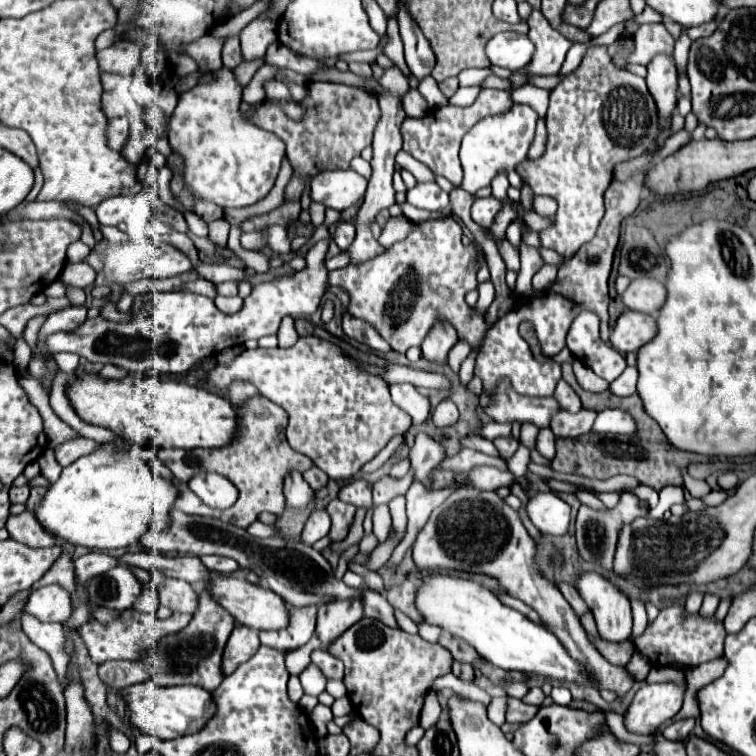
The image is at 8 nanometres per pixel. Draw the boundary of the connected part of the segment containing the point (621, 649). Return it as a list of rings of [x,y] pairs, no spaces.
[[[589,635],[589,641],[591,645],[595,645],[595,649],[605,657],[609,659],[613,665],[627,665],[633,657],[633,643],[631,639],[623,641],[623,643],[611,643],[607,639],[601,639],[601,637],[591,637]]]

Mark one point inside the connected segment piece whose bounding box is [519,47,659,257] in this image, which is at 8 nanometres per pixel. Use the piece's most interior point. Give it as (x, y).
(598, 117)

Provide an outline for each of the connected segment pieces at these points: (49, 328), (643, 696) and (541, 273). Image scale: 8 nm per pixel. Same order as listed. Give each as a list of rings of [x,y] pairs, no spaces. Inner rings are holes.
[[[67,307],[47,317],[41,327],[41,333],[49,335],[53,331],[75,331],[83,321],[85,321],[85,307]]]
[[[645,683],[623,715],[625,729],[635,735],[651,735],[679,713],[683,693],[685,687],[673,683]]]
[[[545,263],[543,269],[539,269],[537,275],[533,277],[533,287],[535,289],[545,289],[545,287],[549,287],[555,281],[555,277],[557,277],[557,267]]]

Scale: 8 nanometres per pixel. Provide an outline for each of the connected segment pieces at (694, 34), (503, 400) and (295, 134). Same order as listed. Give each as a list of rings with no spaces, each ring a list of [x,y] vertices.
[[[719,19],[713,23],[705,23],[705,25],[699,25],[699,27],[691,27],[691,29],[687,29],[685,33],[689,35],[689,39],[691,41],[695,41],[695,39],[701,39],[701,37],[707,37],[707,35],[711,35],[715,29],[717,29],[717,25],[719,25]]]
[[[507,381],[499,383],[499,395],[481,395],[483,411],[497,423],[533,423],[537,427],[549,427],[551,415],[559,411],[559,403],[553,397],[527,397],[515,393]]]
[[[309,83],[307,87],[307,97],[303,101],[299,101],[299,105],[303,107],[303,117],[301,119],[291,119],[285,111],[283,105],[287,103],[285,99],[267,99],[265,103],[261,103],[259,107],[253,107],[245,113],[245,119],[265,131],[275,133],[277,137],[281,137],[289,149],[287,159],[293,167],[293,175],[285,187],[285,203],[291,201],[301,201],[303,191],[311,185],[311,179],[315,175],[319,175],[319,171],[335,171],[335,169],[349,169],[349,163],[353,157],[357,157],[367,145],[371,145],[373,139],[373,129],[377,125],[379,119],[379,105],[377,105],[377,97],[365,89],[359,87],[349,87],[349,85],[341,85],[341,83]]]

